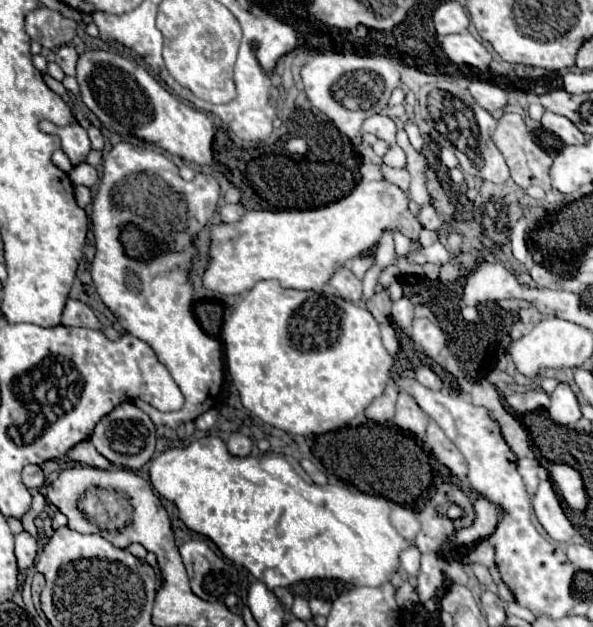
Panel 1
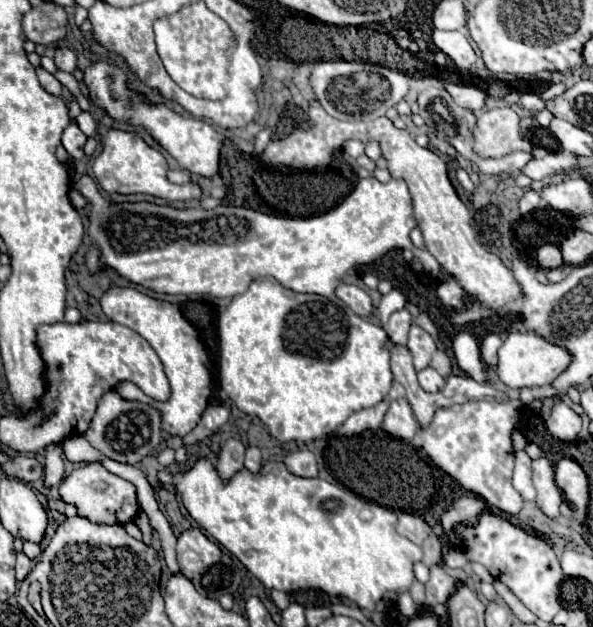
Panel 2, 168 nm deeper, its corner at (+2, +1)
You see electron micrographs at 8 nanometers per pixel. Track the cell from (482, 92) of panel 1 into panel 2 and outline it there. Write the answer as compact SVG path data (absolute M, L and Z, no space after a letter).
M445 84L445 90L453 96L455 104L473 112L479 112L485 108L487 94L473 86L461 86L461 84Z

